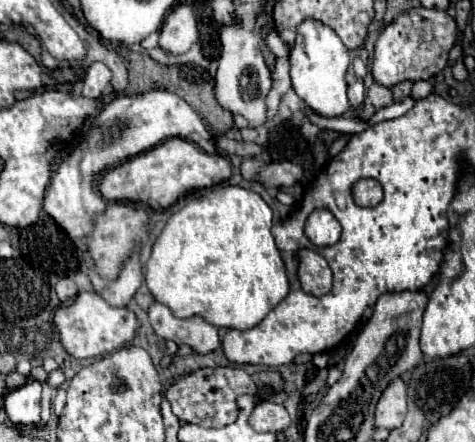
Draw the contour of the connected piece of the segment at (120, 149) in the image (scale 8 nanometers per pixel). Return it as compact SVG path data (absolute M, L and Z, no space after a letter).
M150 90L132 96L118 96L114 98L92 122L86 138L82 140L80 148L76 148L64 162L60 164L58 172L54 174L46 198L44 198L44 212L60 224L68 236L74 240L78 248L86 248L82 244L86 232L92 228L92 218L106 208L106 200L96 190L96 176L102 174L106 168L120 164L144 150L158 146L166 138L184 138L198 144L202 150L214 154L216 142L204 126L204 120L198 112L194 112L180 96L168 90Z

